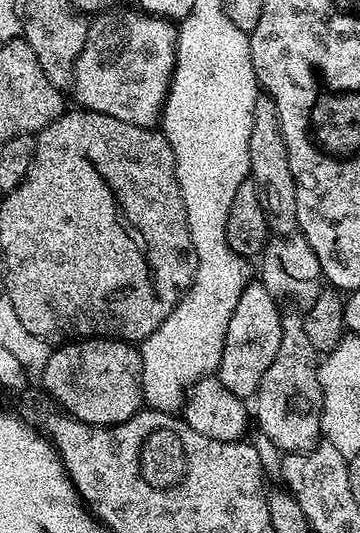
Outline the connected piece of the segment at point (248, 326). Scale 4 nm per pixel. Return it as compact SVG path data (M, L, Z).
M249 282L234 309L234 317L230 317L230 325L226 329L226 337L222 345L222 361L218 372L222 385L226 385L226 389L230 389L230 393L234 393L239 399L251 400L262 381L262 373L266 373L266 369L270 369L270 361L274 361L274 356L278 354L278 345L281 341L282 312L280 306L274 301L274 297L270 297L270 293L263 283Z

